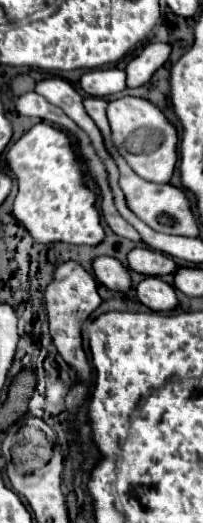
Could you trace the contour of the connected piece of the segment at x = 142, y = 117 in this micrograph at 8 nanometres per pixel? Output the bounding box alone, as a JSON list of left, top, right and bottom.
[107,96,179,184]

